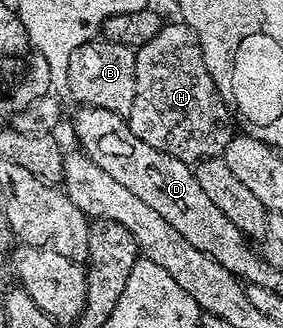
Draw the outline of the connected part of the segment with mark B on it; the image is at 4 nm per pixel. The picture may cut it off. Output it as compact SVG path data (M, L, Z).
M124 34L119 36L94 35L93 39L83 42L71 54L71 74L69 75L72 87L77 87L78 93L84 94L95 100L102 100L113 104L117 108L132 109L135 102L135 90L139 86L139 54L137 53L138 41Z

